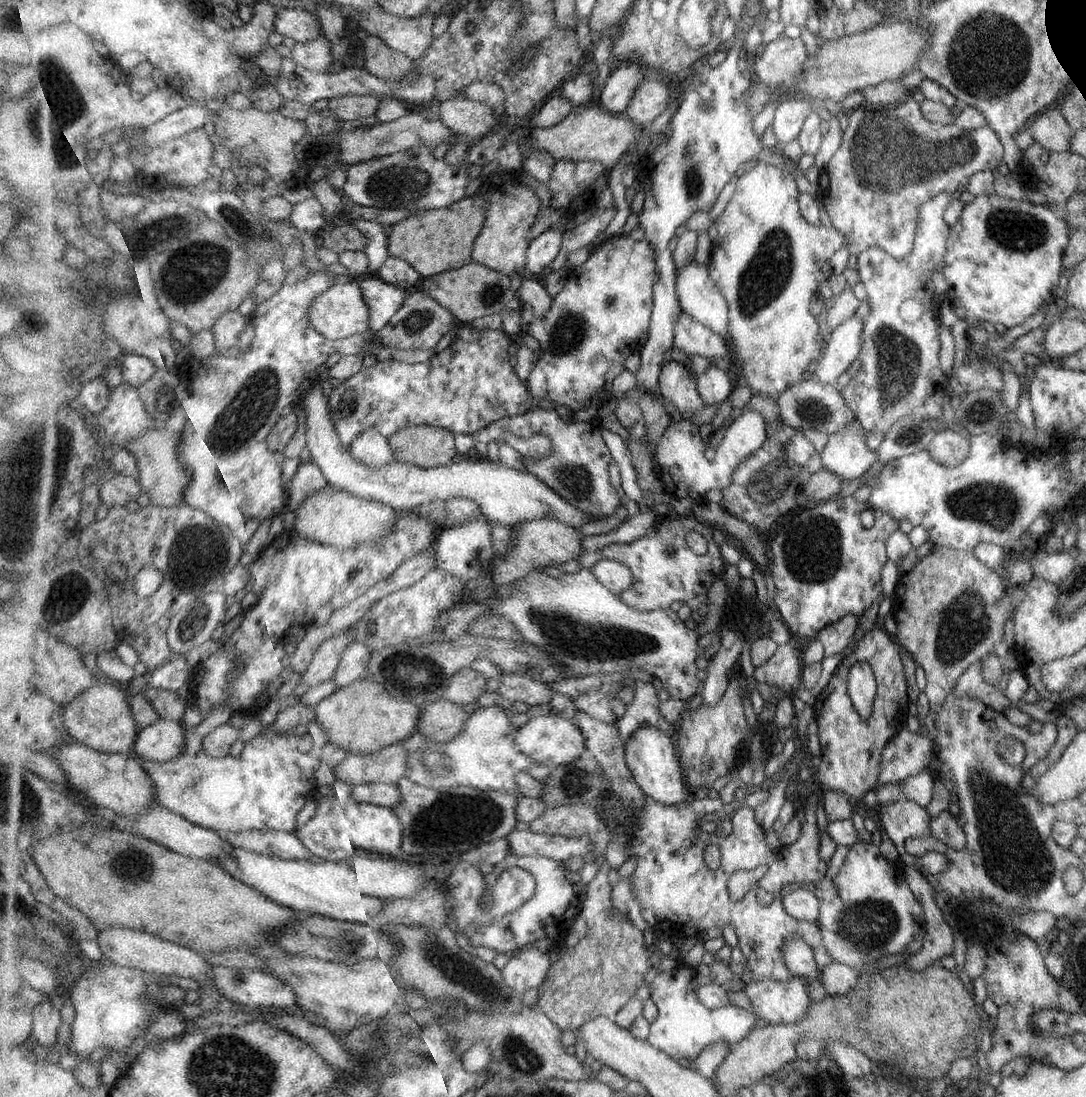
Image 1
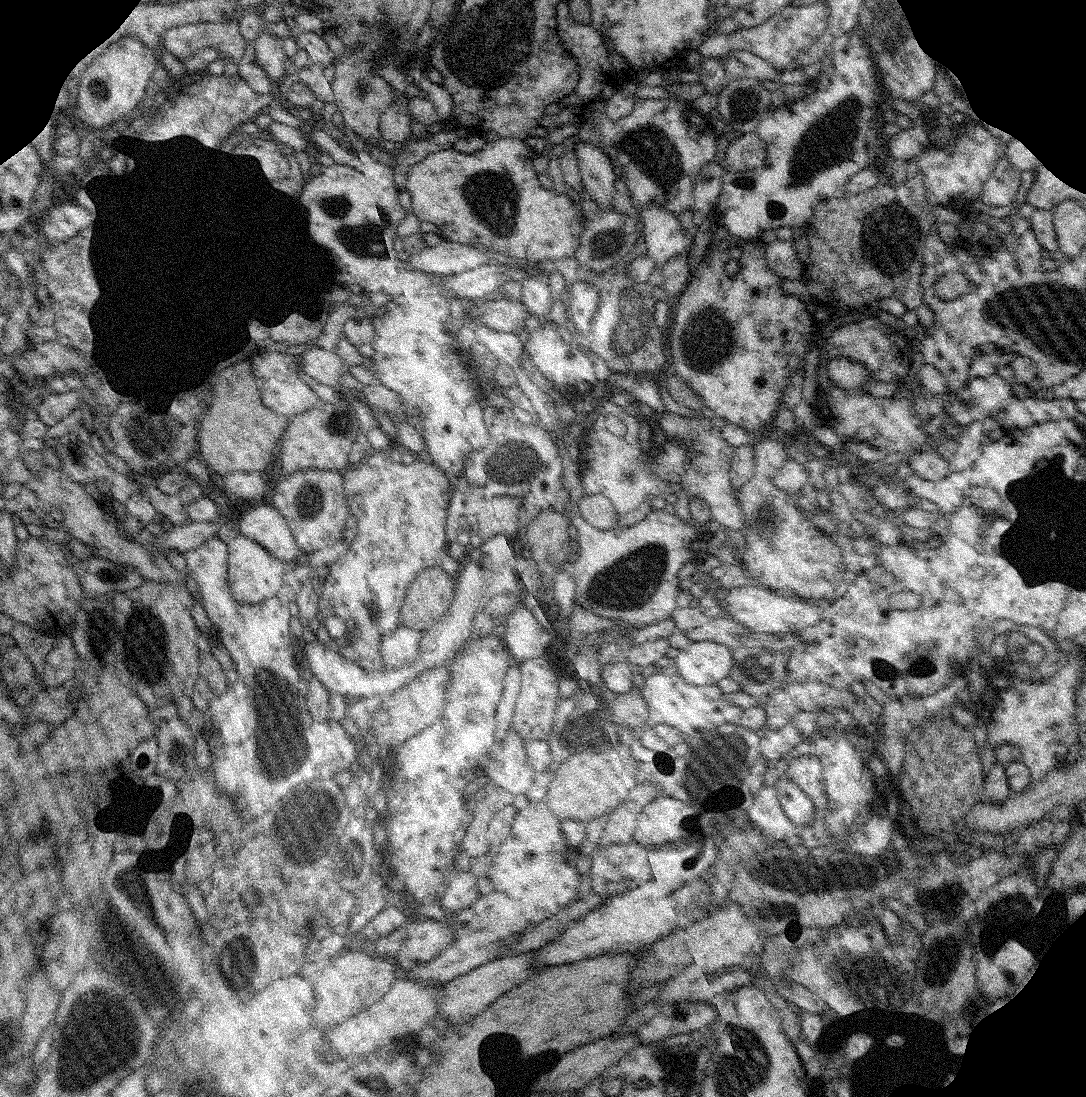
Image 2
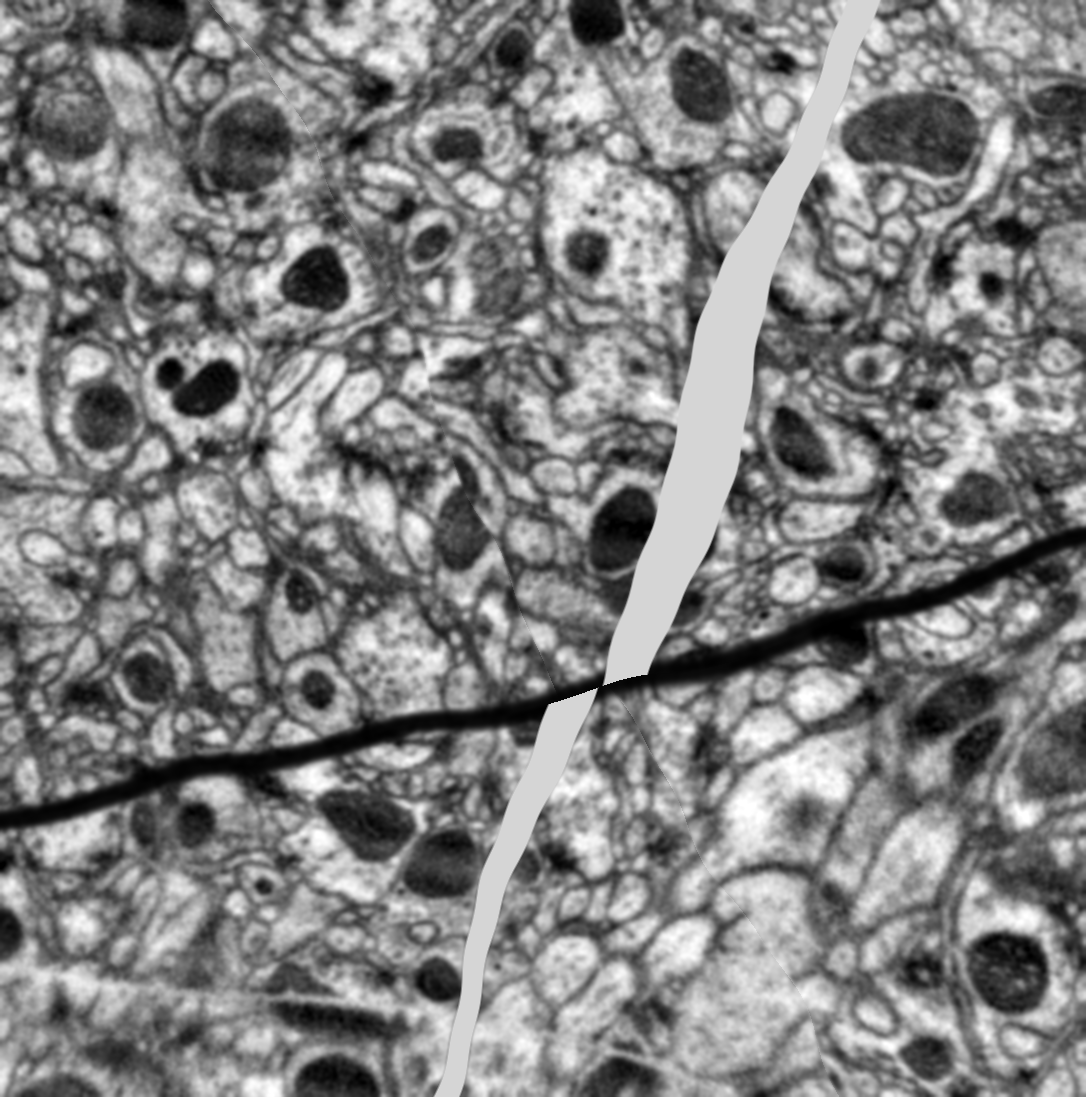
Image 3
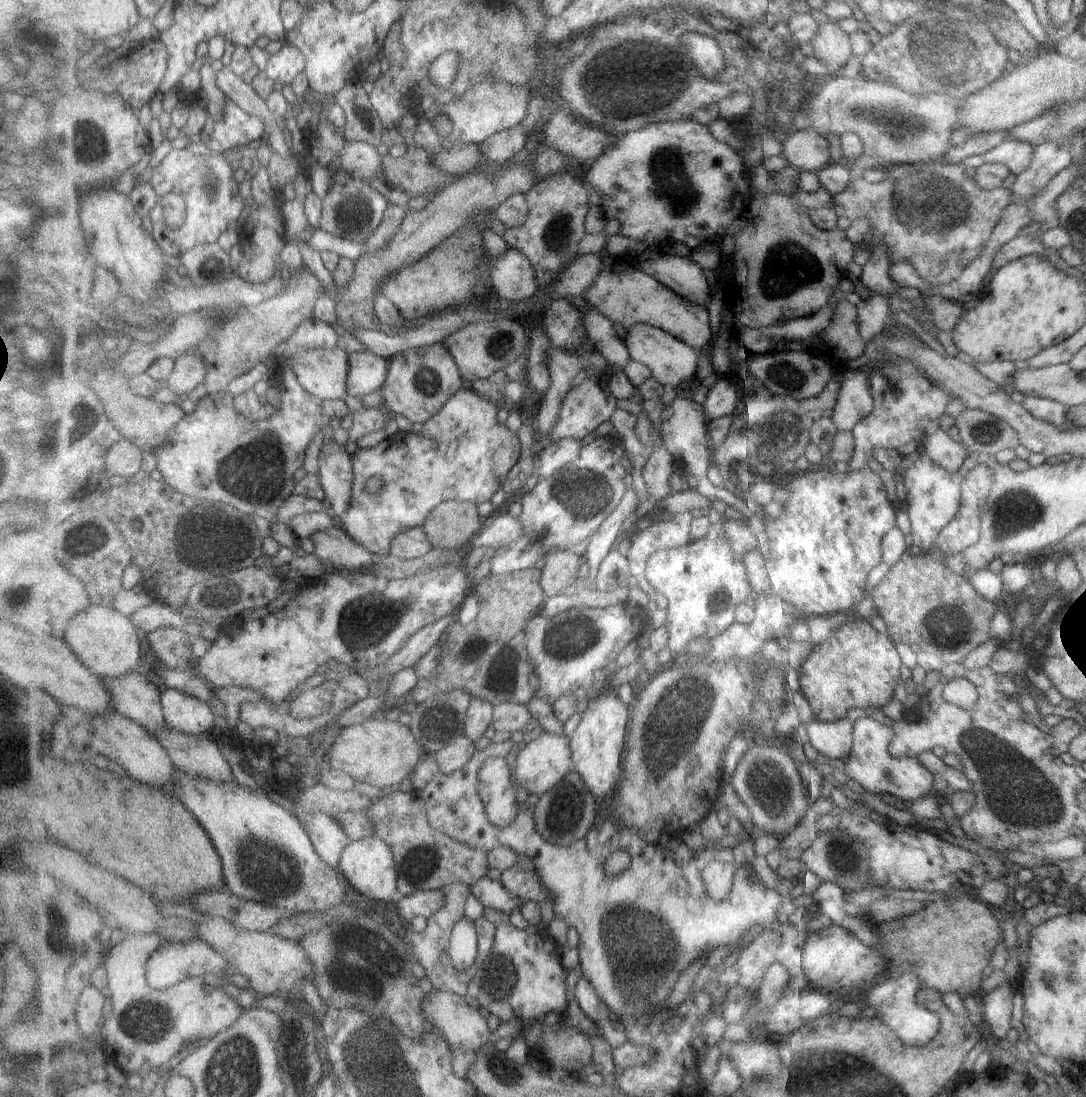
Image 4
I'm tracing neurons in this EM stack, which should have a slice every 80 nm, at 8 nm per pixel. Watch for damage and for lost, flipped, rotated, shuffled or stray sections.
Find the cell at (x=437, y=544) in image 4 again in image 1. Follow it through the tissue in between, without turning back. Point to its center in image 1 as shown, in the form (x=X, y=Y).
(x=425, y=446)

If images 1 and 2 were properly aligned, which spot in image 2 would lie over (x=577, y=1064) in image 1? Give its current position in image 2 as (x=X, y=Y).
(x=985, y=866)

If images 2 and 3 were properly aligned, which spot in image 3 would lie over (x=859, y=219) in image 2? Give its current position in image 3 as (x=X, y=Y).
(x=663, y=80)

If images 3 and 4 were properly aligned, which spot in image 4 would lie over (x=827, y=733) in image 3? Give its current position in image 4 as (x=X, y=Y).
(x=341, y=877)

